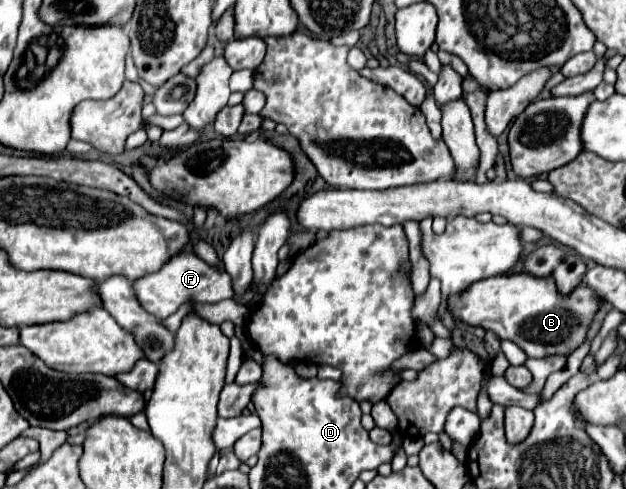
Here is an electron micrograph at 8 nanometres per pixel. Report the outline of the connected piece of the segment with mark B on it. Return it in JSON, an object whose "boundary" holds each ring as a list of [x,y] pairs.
{"boundary":[[[511,273],[501,277],[489,277],[481,283],[473,283],[463,295],[449,297],[449,309],[453,315],[469,325],[495,331],[503,341],[513,341],[527,357],[543,359],[553,355],[571,355],[573,349],[585,343],[591,323],[603,303],[603,297],[581,283],[573,293],[561,295],[557,285],[549,277],[533,277],[529,273]]]}

